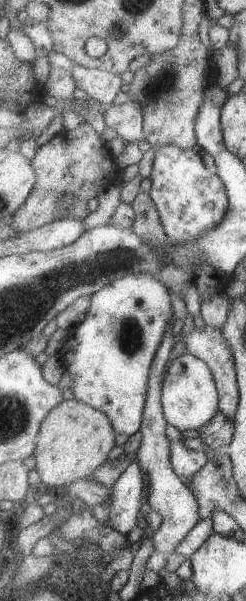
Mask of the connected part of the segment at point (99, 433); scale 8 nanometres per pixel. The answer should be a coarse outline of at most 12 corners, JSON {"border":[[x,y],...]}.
{"border":[[78,398],[34,454],[56,488],[94,477],[116,448],[108,413]]}

